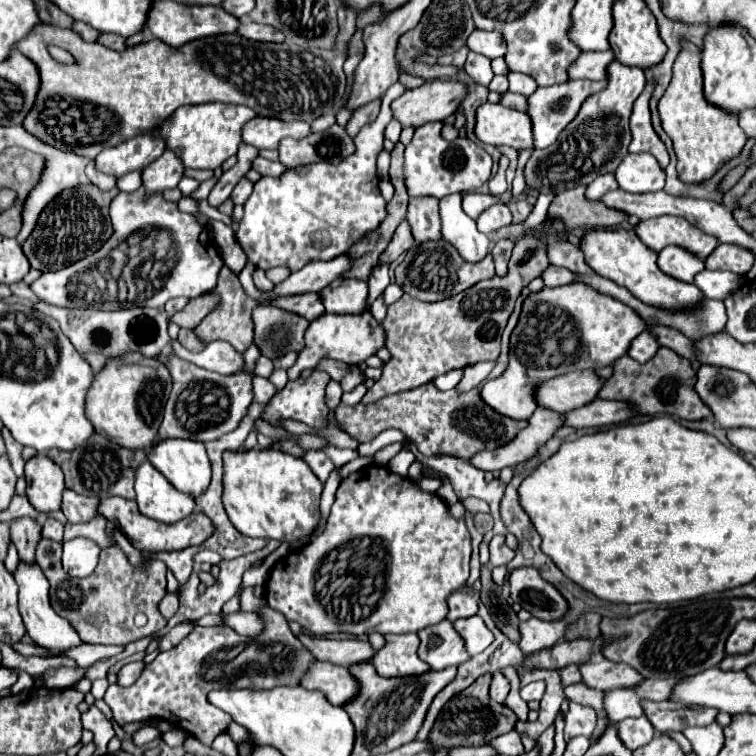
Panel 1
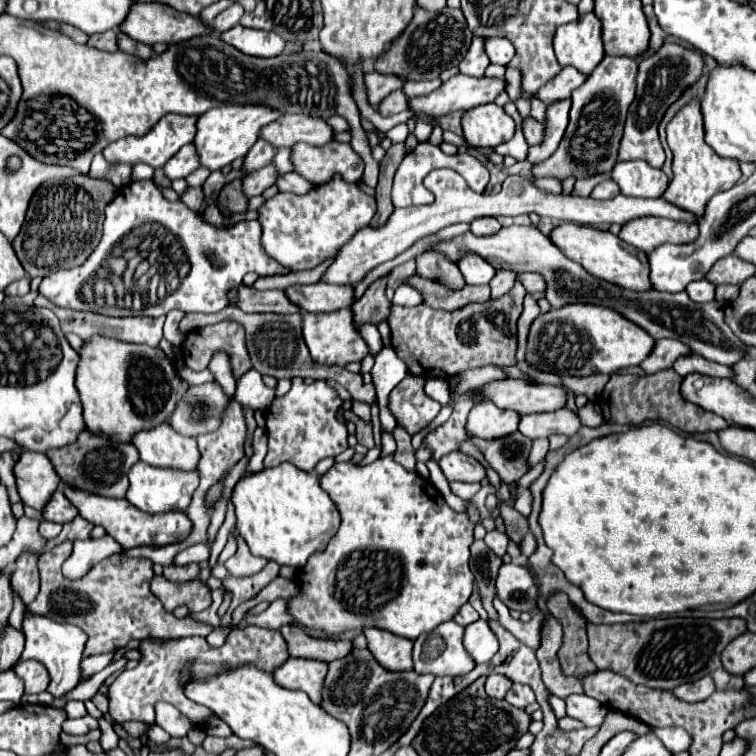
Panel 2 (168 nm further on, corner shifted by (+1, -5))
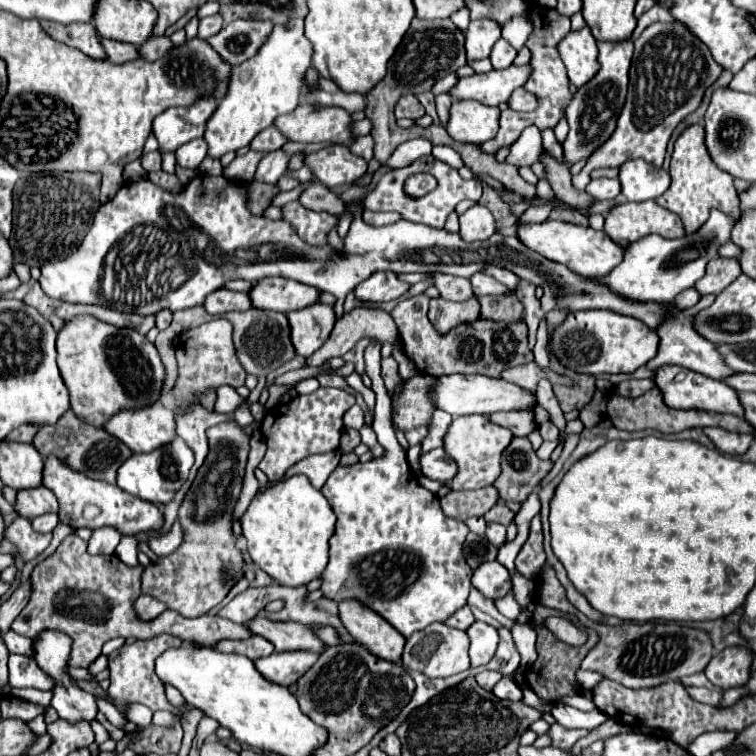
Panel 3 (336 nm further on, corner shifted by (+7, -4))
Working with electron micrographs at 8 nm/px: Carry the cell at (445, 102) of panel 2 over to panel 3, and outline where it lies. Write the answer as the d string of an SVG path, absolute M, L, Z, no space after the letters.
M529 65L523 67L507 67L501 71L489 71L489 73L475 73L471 77L461 77L457 87L449 91L453 99L475 99L485 105L499 105L509 99L513 89L523 87L531 73Z

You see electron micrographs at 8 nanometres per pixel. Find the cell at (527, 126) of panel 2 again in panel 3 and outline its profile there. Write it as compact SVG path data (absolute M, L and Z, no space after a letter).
M545 149L541 151L539 161L545 167L545 179L549 181L553 193L557 197L561 197L565 203L583 209L583 207L587 207L593 201L589 195L585 195L585 191L573 189L573 185L571 185L571 173L569 173L569 169L567 169L565 163L557 161L555 157L551 157Z

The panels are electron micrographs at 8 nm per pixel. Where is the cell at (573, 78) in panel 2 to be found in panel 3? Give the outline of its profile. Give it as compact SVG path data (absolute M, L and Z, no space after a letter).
M519 87L517 91L513 91L513 95L509 99L509 107L515 111L533 111L533 109L537 109L537 95Z

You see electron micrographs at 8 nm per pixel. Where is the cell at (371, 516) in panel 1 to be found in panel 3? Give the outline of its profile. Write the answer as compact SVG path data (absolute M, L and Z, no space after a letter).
M369 343L363 357L365 371L371 377L371 389L377 395L373 431L377 433L379 443L385 447L385 453L367 463L359 461L355 465L339 465L321 487L321 493L337 515L337 527L329 539L329 563L319 575L321 591L325 599L333 599L337 603L349 599L361 601L361 605L389 621L403 637L411 637L415 631L421 631L435 621L447 621L447 617L467 603L473 571L463 557L463 543L469 529L463 521L443 515L437 495L427 491L417 481L417 475L407 463L405 451L399 445L391 425L391 397L381 379L381 343Z

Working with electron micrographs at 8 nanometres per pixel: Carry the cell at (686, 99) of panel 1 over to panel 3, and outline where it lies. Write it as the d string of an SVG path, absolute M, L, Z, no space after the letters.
M689 125L687 129L683 129L683 133L677 137L675 141L675 149L671 155L671 187L657 197L657 203L673 213L677 213L685 225L687 233L697 231L709 217L709 209L717 207L721 211L731 213L733 217L739 215L739 199L737 199L737 189L733 185L733 177L725 171L721 171L713 159L709 159L709 153L705 151L705 131L703 127L697 125Z

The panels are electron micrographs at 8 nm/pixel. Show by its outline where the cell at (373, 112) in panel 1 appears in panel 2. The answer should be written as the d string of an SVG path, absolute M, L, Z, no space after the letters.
M399 88L399 90L391 92L377 110L379 110L383 116L393 116L393 114L397 114L397 112L407 110L407 106L409 106L409 98L407 98L407 96L401 92L401 88Z

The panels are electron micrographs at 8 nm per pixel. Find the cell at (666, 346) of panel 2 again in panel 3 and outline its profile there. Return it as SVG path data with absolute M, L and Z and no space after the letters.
M715 295L703 296L700 301L692 308L679 310L674 315L670 316L665 323L661 323L661 327L657 329L657 335L659 335L659 351L655 355L653 361L647 363L647 369L649 371L657 371L659 367L663 365L681 365L681 367L687 367L691 371L697 371L697 373L703 373L711 379L723 379L727 375L733 373L733 369L729 369L721 355L715 351L713 343L709 343L707 339L701 339L701 335L697 335L697 331L693 331L693 323L691 323L692 316L702 309L709 307L715 301Z

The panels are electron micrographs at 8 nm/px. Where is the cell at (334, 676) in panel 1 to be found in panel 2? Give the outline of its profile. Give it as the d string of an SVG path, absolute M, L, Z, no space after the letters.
M289 658L281 664L273 678L287 690L305 692L315 704L319 704L319 696L323 690L323 676L327 674L327 664L321 660L305 660L305 658Z

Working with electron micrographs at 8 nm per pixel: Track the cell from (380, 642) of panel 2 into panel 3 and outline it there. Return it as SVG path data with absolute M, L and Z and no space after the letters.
M343 601L339 603L339 619L349 635L365 645L373 655L393 663L401 661L405 637L385 623L385 619L377 617L377 613L357 601Z

